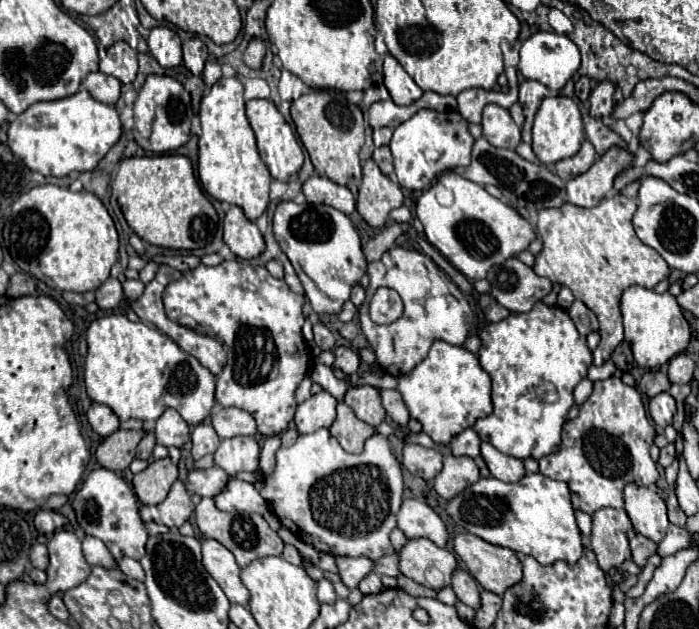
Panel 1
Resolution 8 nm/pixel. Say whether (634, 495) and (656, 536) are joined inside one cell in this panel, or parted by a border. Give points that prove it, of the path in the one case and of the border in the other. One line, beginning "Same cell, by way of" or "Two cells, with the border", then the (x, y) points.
Same cell, by way of (649, 515)

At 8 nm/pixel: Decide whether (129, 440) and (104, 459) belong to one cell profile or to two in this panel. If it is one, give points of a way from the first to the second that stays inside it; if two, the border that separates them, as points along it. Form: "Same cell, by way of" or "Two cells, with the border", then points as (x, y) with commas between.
Same cell, by way of (117, 447)

